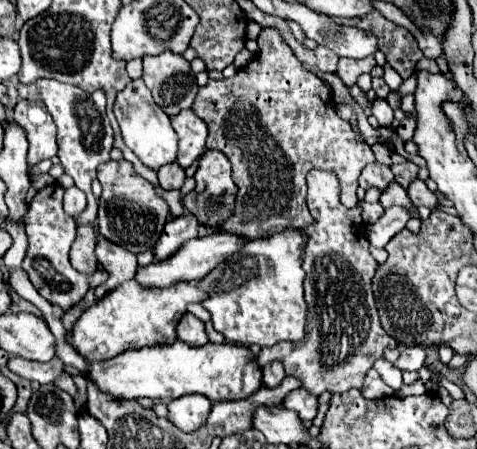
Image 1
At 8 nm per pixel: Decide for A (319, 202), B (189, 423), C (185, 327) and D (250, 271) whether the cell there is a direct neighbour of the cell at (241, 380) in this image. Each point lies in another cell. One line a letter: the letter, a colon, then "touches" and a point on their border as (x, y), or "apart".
A: touches (256, 362)
B: touches (191, 394)
C: touches (192, 345)
D: touches (237, 343)

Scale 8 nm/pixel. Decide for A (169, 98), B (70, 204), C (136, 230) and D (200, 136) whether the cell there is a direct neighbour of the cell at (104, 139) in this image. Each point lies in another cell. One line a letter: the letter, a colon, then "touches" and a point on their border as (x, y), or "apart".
A: apart
B: touches (85, 198)
C: touches (100, 164)
D: apart

